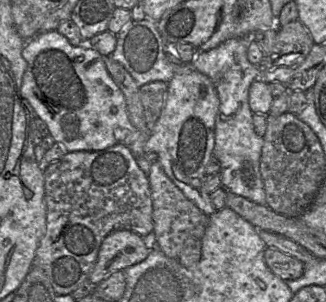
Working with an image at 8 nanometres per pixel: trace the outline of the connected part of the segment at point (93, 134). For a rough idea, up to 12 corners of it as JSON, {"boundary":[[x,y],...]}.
{"boundary":[[26,42],[20,93],[67,151],[138,130],[90,44]]}

